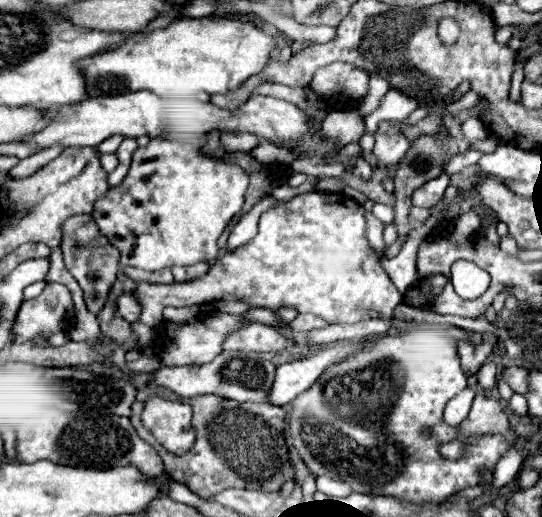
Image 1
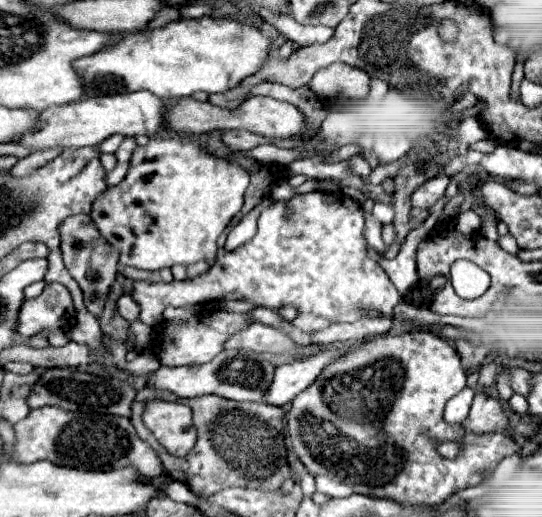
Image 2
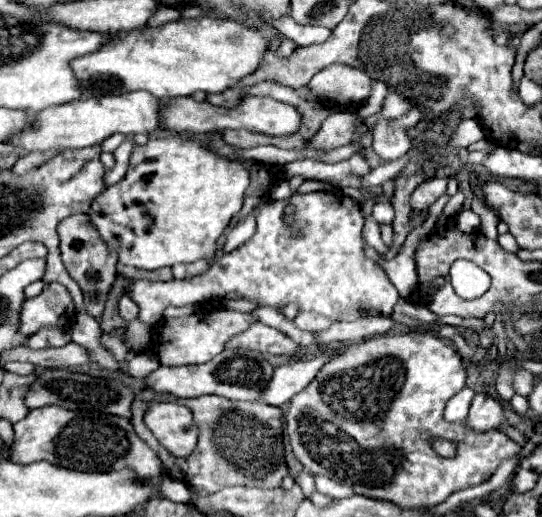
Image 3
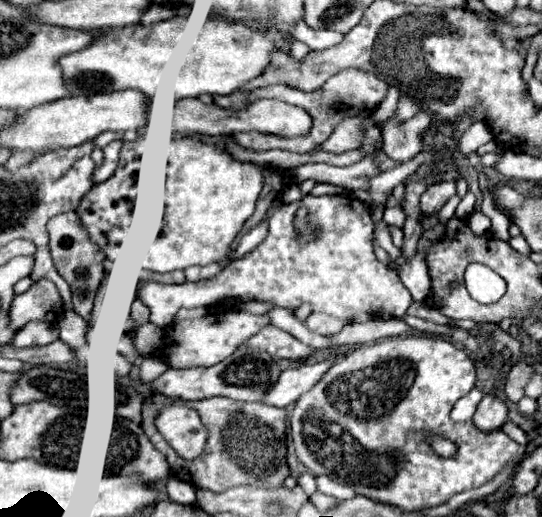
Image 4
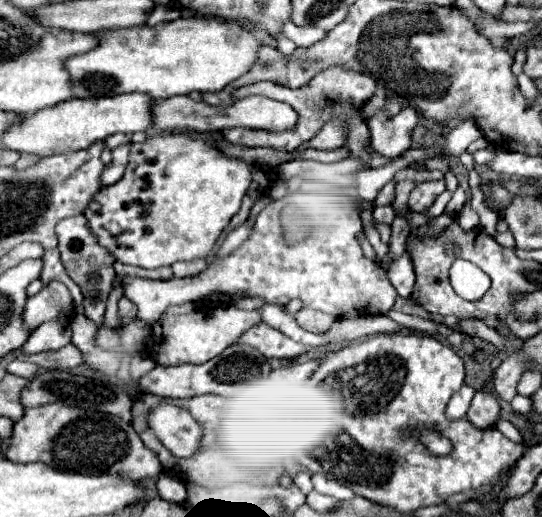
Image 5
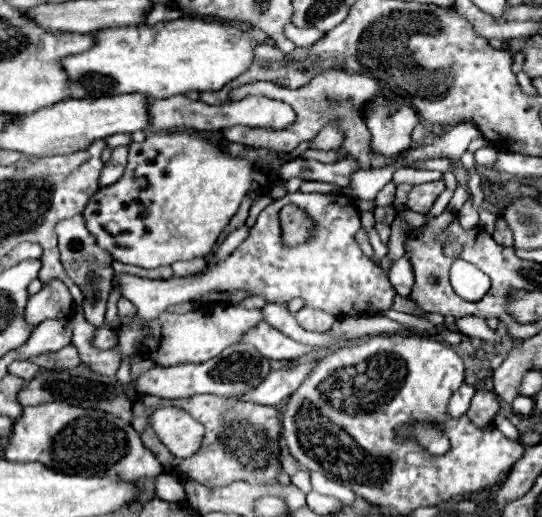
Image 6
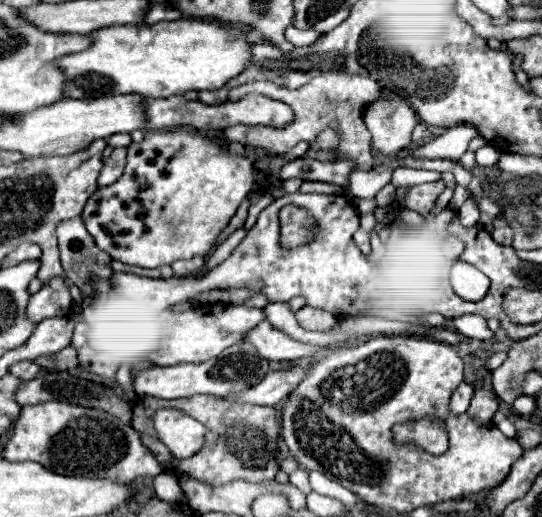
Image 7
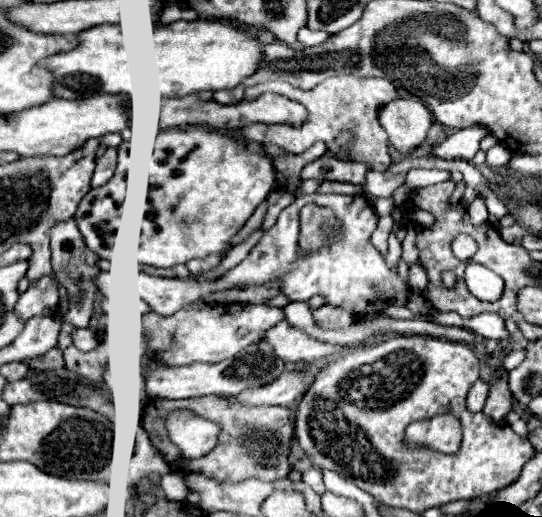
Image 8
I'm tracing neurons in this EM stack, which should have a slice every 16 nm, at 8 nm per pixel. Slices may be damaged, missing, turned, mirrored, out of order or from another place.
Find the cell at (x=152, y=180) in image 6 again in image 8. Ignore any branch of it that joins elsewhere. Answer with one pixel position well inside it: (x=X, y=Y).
(x=192, y=189)

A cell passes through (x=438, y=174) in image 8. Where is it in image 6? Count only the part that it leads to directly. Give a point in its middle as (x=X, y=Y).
(x=412, y=176)

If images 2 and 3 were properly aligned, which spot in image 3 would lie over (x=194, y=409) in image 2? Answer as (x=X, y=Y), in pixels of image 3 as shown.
(x=194, y=409)

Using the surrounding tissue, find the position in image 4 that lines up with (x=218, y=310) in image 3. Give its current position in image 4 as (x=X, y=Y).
(x=230, y=313)

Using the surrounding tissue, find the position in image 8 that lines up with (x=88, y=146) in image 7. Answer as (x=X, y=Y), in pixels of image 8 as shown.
(x=82, y=146)

